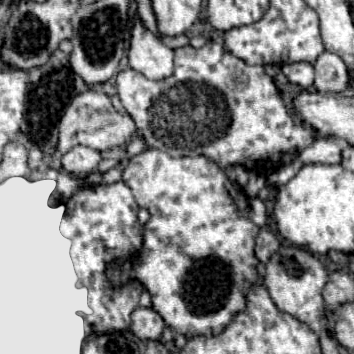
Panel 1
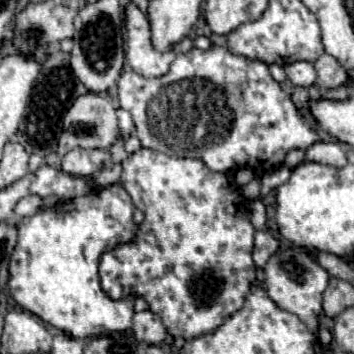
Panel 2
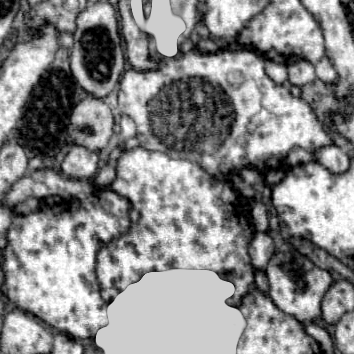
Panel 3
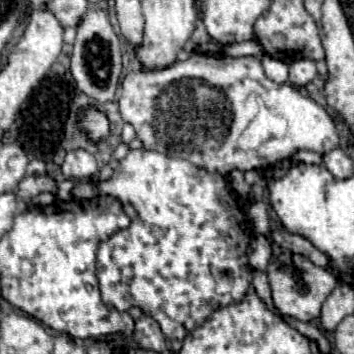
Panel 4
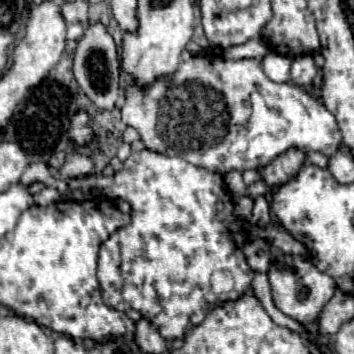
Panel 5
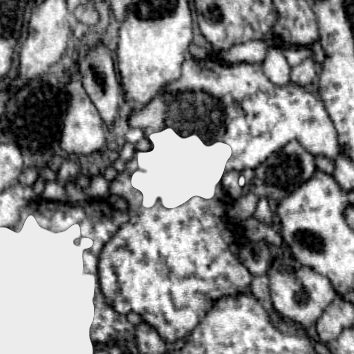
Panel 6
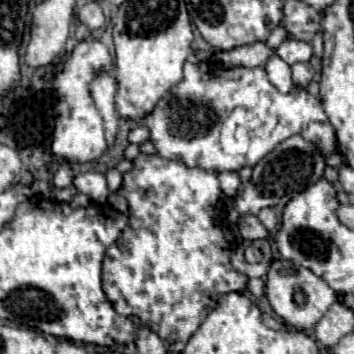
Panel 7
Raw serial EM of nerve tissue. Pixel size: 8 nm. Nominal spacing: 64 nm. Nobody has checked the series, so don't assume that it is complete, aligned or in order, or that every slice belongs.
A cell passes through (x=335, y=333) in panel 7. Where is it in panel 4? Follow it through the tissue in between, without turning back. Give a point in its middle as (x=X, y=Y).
(x=343, y=302)

